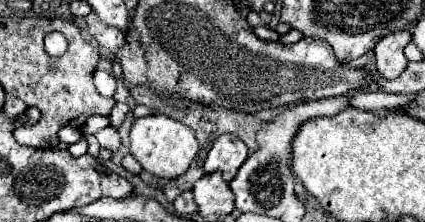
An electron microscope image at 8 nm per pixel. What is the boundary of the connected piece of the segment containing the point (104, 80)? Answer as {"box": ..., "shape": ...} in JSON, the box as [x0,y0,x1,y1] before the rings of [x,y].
{"box":[94,69,116,97],"shape":[[[98,69],[98,71],[94,73],[94,85],[96,85],[96,89],[98,89],[102,95],[112,97],[114,91],[116,91],[116,77],[114,77],[112,73],[104,71],[104,69]]]}

